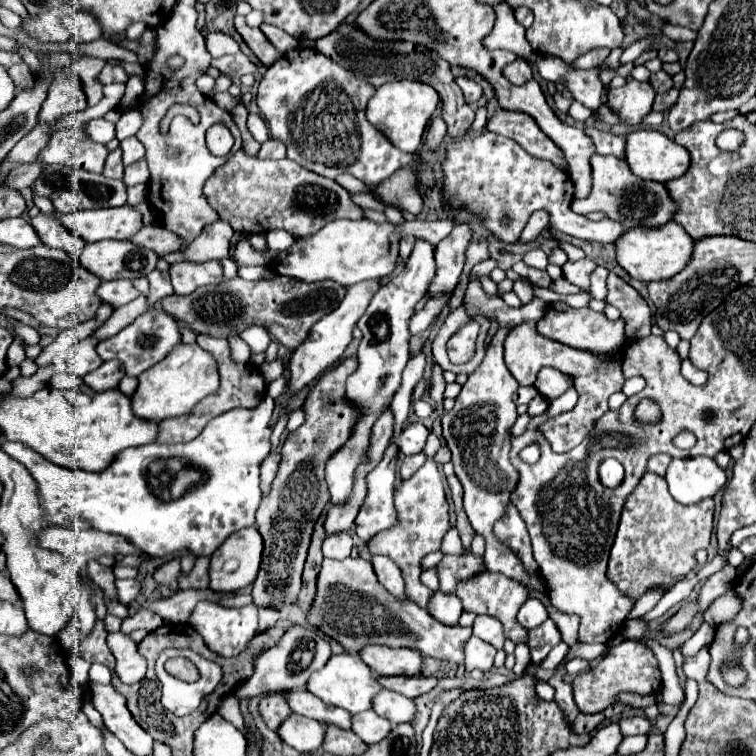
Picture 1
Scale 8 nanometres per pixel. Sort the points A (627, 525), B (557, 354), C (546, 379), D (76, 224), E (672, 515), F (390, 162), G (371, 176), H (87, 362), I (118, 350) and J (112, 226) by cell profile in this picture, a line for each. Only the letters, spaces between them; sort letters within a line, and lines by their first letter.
A E
B
C
D J
F G
H
I

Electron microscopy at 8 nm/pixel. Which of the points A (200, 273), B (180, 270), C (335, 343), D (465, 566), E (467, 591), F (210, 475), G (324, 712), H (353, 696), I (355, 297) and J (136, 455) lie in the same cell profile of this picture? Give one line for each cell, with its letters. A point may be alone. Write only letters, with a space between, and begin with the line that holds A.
A B
C I
D
E
F J
G
H

